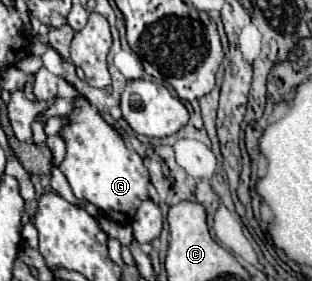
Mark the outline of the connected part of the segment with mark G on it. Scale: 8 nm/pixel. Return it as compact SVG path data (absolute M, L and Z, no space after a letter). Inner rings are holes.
M77 94L73 98L73 110L67 114L69 124L59 130L59 136L65 140L67 152L59 170L67 176L73 194L97 206L107 218L119 224L129 224L143 200L147 200L149 172L143 166L143 160L137 152L129 150L121 134L111 128L89 102Z

